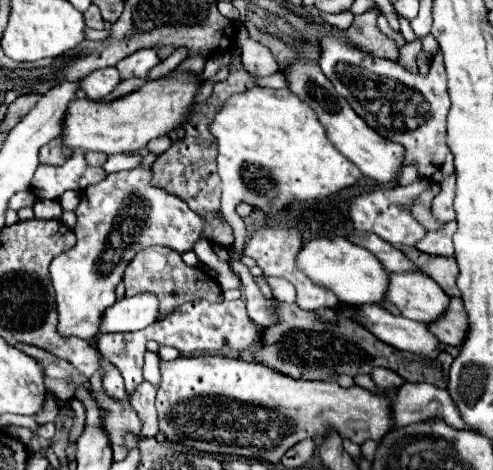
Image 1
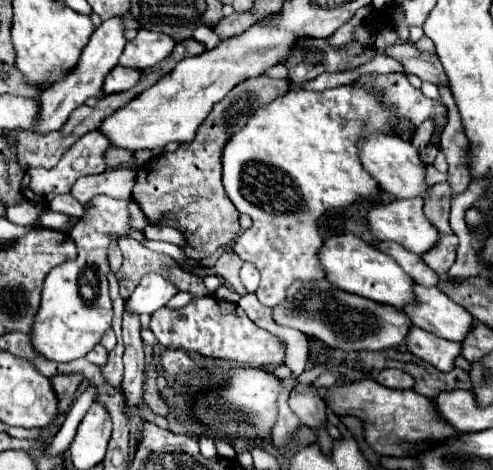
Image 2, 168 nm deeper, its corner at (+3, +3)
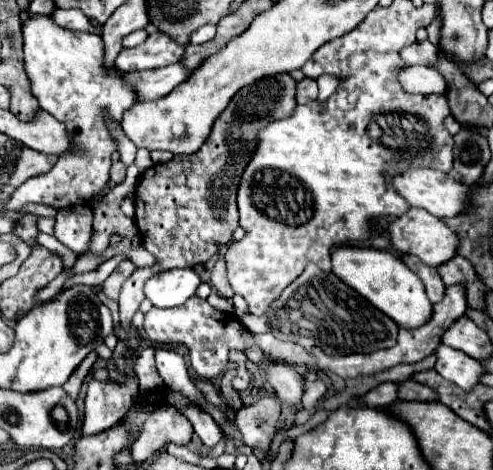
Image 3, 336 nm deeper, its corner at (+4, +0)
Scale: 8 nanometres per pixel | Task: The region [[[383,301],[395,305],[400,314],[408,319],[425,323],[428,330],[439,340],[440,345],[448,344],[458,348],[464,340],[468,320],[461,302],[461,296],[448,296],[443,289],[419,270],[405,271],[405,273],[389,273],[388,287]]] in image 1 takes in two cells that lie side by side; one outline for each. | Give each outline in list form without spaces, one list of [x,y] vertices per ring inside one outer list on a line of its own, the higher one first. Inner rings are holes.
[[[410,270],[389,273],[383,301],[395,305],[402,316],[427,324],[444,313],[449,296],[428,275]]]
[[[449,296],[448,307],[435,321],[427,323],[428,330],[439,340],[440,345],[448,344],[458,348],[464,340],[468,320],[461,302],[461,296]]]

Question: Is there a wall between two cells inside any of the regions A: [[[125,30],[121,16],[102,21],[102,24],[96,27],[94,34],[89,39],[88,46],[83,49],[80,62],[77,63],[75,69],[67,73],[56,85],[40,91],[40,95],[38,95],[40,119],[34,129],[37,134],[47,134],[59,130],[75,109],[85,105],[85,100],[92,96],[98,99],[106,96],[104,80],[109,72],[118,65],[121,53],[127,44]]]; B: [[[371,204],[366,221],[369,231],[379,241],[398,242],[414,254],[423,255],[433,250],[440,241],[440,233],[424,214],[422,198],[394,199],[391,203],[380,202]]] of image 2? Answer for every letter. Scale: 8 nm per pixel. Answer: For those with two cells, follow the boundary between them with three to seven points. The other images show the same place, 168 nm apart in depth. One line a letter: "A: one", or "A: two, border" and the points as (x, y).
A: one
B: one

